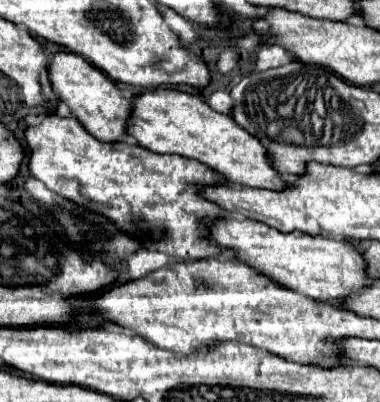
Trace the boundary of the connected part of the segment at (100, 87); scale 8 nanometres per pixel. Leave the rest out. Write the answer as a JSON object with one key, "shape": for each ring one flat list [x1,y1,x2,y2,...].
{"shape":[[65,50,51,52,49,82,59,100,69,106,71,114,81,124,85,124,85,130,93,134,97,140,115,142,125,134,125,120,131,112,131,102,121,96,113,80,109,80,101,70,83,60,79,54]]}

